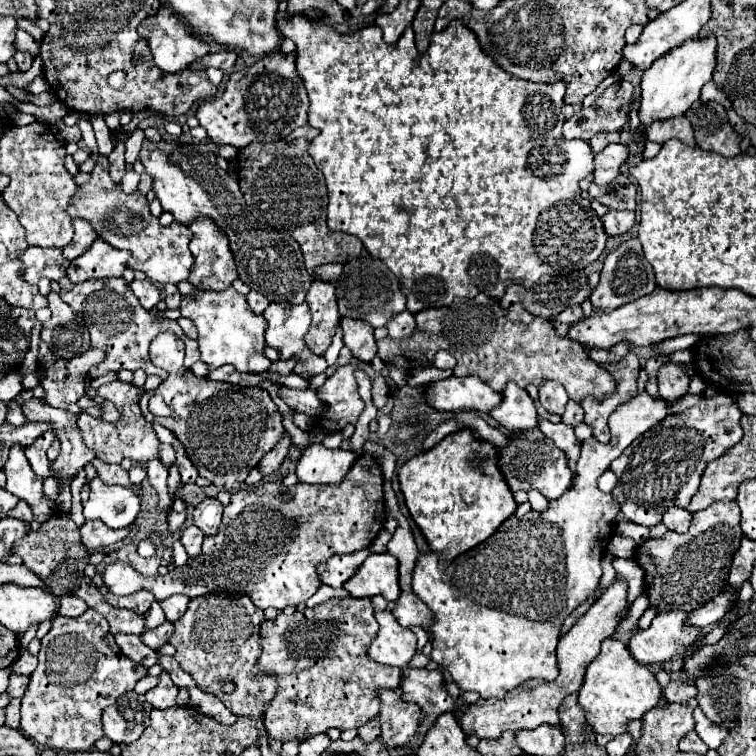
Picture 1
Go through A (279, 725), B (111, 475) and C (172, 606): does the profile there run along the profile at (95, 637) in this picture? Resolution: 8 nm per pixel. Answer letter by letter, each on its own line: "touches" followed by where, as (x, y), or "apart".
A: apart
B: apart
C: apart

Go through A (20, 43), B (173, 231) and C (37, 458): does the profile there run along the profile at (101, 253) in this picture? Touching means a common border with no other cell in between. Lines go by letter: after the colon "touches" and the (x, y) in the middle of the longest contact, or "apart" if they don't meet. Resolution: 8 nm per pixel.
A: apart
B: touches (117, 248)
C: apart

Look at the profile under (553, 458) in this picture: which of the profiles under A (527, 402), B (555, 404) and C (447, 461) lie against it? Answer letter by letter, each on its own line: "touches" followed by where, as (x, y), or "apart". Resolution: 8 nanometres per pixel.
A: touches (526, 430)
B: apart
C: touches (502, 472)

